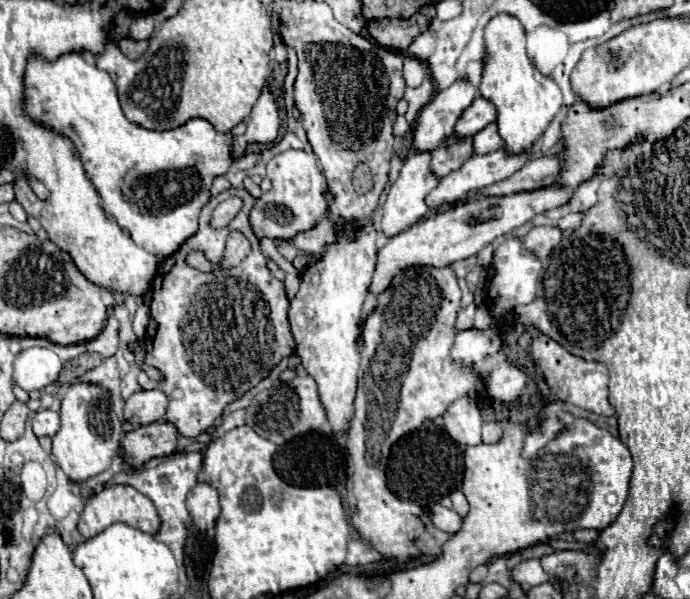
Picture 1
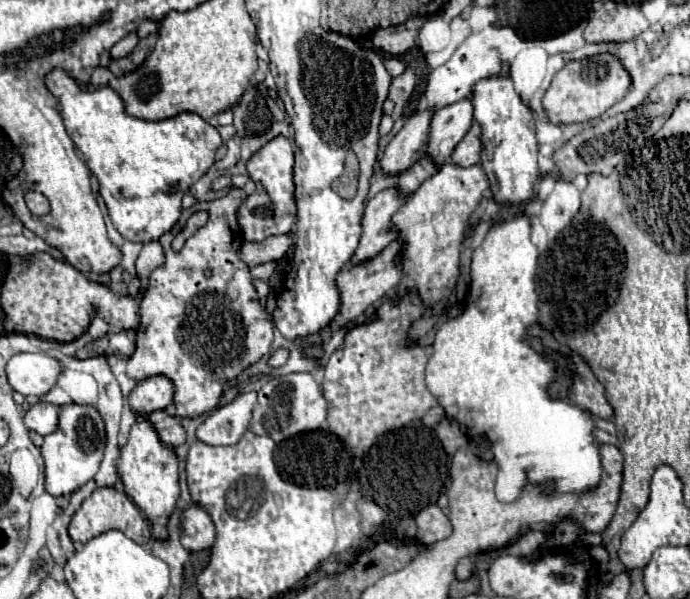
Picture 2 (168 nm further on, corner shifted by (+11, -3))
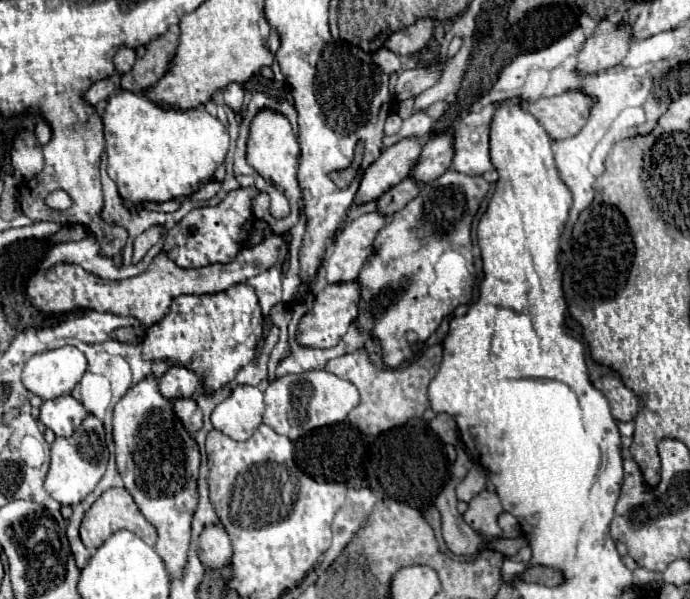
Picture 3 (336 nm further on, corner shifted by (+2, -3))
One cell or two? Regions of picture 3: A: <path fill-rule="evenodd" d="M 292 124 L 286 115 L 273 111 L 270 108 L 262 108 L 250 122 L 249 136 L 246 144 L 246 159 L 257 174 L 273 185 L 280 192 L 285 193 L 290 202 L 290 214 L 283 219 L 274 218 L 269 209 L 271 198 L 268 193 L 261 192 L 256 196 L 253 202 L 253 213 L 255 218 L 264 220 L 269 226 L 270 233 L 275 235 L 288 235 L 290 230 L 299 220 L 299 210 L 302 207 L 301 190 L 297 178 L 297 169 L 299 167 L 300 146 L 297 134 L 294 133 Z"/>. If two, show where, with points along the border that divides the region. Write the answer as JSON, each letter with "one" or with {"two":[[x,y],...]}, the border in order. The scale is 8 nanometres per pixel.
{"A":"one"}

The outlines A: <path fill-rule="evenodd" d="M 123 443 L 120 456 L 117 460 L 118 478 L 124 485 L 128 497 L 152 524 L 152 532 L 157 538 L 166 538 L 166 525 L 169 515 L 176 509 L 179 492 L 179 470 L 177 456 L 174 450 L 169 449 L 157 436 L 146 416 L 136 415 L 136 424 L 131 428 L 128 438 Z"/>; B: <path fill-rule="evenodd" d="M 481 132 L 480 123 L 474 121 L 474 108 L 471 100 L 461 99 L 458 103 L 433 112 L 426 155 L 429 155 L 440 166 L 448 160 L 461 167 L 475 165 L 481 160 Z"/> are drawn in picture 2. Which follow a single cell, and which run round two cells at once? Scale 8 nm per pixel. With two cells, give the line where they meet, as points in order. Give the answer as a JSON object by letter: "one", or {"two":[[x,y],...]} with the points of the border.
{"A":"one","B":{"two":[[474,121],[452,150],[450,159]]}}

